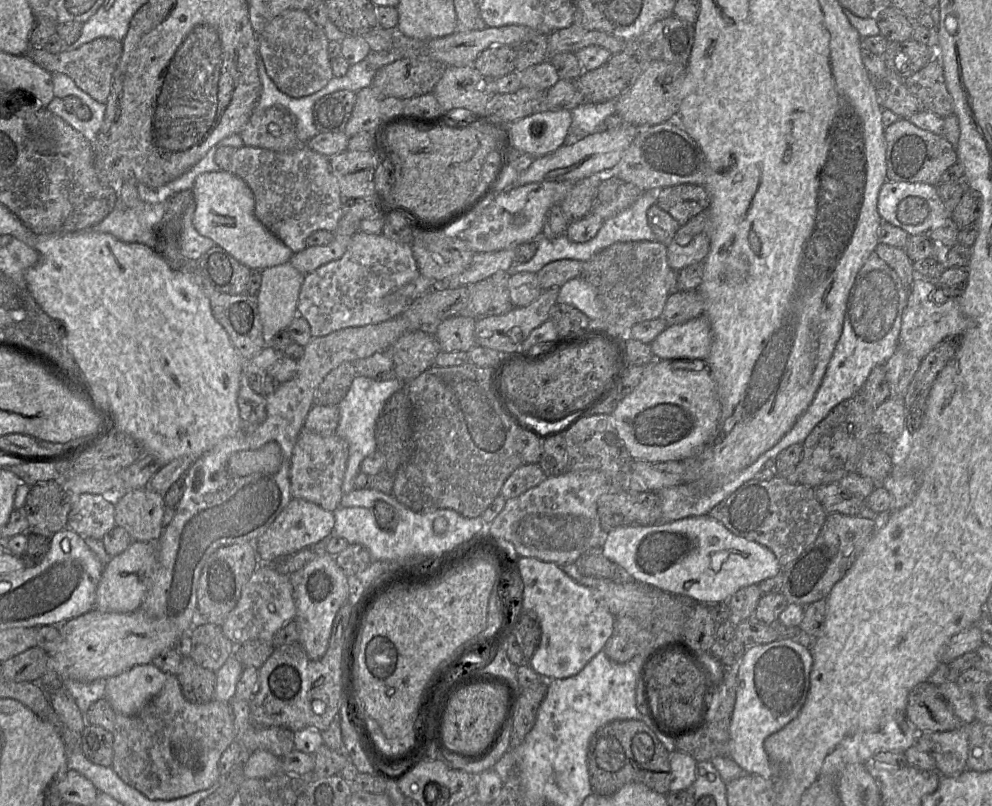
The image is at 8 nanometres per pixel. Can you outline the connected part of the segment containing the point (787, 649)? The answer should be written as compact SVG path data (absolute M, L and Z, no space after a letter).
M791 639L746 648L739 663L729 753L746 773L774 777L774 767L764 749L764 741L798 716L808 695L812 665L810 649Z

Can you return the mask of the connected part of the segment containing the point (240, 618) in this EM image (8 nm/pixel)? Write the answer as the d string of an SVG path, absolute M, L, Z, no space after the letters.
M261 564L243 586L240 599L220 626L224 635L234 644L249 640L272 640L275 633L296 616L294 590L289 575Z

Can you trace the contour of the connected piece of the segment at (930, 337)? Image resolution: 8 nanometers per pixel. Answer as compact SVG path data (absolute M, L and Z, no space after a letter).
M919 277L913 279L902 316L898 348L922 360L944 339L961 336L966 327L967 320L960 310L958 299L946 296L935 283Z

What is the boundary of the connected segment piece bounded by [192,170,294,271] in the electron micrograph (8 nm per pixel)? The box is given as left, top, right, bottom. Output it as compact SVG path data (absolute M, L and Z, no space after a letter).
M223 170L205 172L197 176L192 193L195 204L193 215L194 228L200 235L212 239L215 242L215 246L223 248L232 257L248 266L251 270L262 271L289 262L294 253L257 219L254 213L254 194L242 178Z

